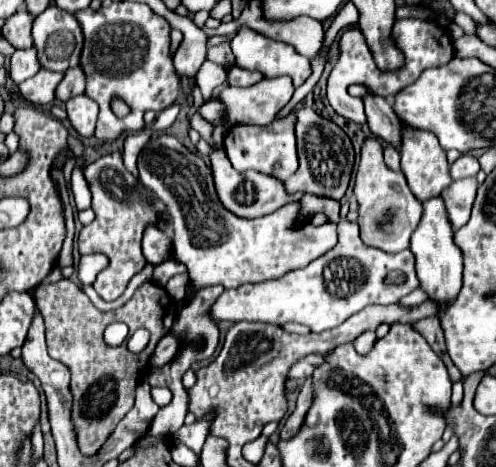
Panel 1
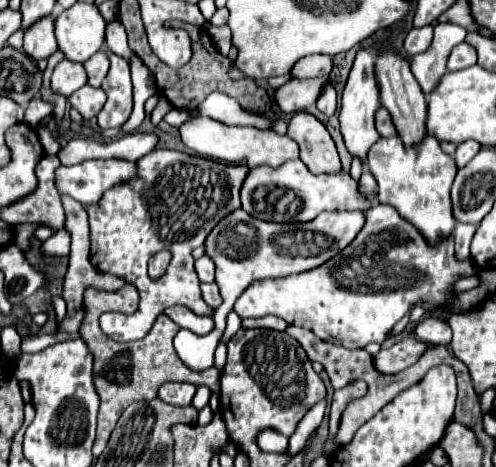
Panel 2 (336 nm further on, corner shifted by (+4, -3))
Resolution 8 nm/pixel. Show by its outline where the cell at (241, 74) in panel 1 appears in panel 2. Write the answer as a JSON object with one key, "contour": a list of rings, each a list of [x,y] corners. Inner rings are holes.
{"contour":[[[307,56],[301,58],[295,66],[295,70],[291,70],[291,74],[295,78],[313,78],[313,76],[327,76],[333,70],[333,60],[331,56]]]}

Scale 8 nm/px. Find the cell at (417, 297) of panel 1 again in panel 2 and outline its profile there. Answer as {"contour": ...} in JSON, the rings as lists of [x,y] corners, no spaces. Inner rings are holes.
{"contour":[[[457,222],[455,224],[455,252],[459,258],[467,258],[469,256],[469,244],[471,244],[471,238],[475,234],[477,226],[471,226],[471,224],[461,224]]]}

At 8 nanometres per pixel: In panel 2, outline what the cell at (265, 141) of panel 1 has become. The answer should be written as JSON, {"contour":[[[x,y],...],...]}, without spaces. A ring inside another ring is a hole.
{"contour":[[[191,118],[179,126],[179,132],[181,132],[183,144],[193,154],[211,158],[211,160],[219,160],[219,162],[227,162],[227,164],[245,164],[249,168],[267,164],[267,166],[277,168],[277,166],[285,164],[287,160],[299,158],[297,142],[291,140],[289,136],[277,134],[275,130],[259,130],[259,128],[251,128],[251,126],[227,126],[213,118]]]}

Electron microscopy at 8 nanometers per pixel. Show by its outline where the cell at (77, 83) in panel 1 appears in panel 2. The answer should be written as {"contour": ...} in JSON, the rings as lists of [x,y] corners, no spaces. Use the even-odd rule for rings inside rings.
{"contour":[[[99,50],[99,54],[91,56],[83,66],[85,66],[87,74],[89,74],[89,84],[91,86],[101,86],[103,78],[109,72],[109,56],[107,56],[105,50]]]}

